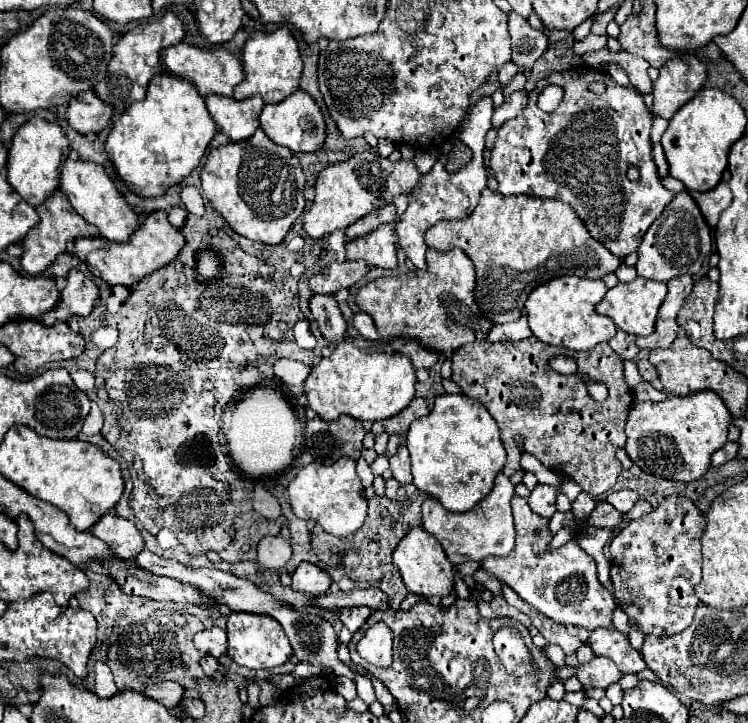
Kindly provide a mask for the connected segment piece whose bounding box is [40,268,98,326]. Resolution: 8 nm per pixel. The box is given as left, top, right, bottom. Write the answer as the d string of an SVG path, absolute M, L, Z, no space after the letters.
M72 268L66 276L66 288L60 292L58 304L52 308L52 314L44 314L40 320L50 326L54 320L66 320L70 316L88 316L98 298L98 286L94 280L86 278L78 268Z

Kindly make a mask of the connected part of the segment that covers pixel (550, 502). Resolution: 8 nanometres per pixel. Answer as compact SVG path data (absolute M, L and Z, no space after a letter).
M538 484L528 498L530 508L544 518L552 518L552 514L556 512L556 508L554 508L556 506L556 494L558 494L558 490L554 486Z

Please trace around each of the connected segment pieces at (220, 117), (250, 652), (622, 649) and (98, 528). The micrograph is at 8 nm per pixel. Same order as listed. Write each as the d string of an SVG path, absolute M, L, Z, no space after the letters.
M212 94L206 98L206 108L212 120L216 122L218 130L224 132L232 142L242 142L256 132L260 126L258 116L262 106L264 102L258 96L234 100L228 96Z
M232 612L228 616L228 656L238 664L246 668L276 668L286 664L292 658L290 642L278 626L274 618L260 616L260 614L242 614Z
M604 628L592 630L588 642L596 656L608 656L610 660L616 662L620 672L638 674L640 670L646 668L642 654L638 650L634 650L630 646L628 638L618 630L604 630Z
M110 512L104 514L90 528L90 534L106 542L110 550L114 550L114 554L118 554L120 558L134 558L144 548L144 542L134 522L120 518L116 514L110 514Z

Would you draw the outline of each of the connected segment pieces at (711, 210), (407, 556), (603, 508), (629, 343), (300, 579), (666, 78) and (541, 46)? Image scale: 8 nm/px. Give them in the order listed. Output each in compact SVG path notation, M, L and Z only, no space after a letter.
M720 182L714 190L708 190L708 192L696 192L696 190L686 190L686 192L692 194L694 202L698 204L698 208L710 228L716 226L720 212L726 210L728 204L732 202L732 194L730 194L730 188L726 182Z
M414 526L406 532L406 536L398 542L392 554L392 562L398 568L404 584L412 594L424 594L428 598L442 598L454 590L454 566L448 562L440 542L428 534L422 526Z
M600 500L596 504L596 508L592 510L592 514L588 518L588 522L598 528L616 528L616 526L620 526L622 520L624 520L624 514L618 514L618 510L614 510L614 506L610 506L604 500Z
M618 330L616 336L614 336L608 344L610 344L610 348L612 348L620 358L624 358L624 360L634 360L636 354L638 354L638 346L634 344L634 338L636 338L636 336L626 334L624 330Z
M302 562L292 574L292 590L296 590L296 592L318 596L318 594L326 594L330 590L330 586L332 586L330 574L322 568L318 568L316 564Z
M682 54L666 60L652 86L652 114L670 118L684 106L706 82L706 64L694 54Z
M510 12L510 36L512 36L512 62L518 68L532 68L532 64L542 56L548 46L548 38L534 30L526 18Z

